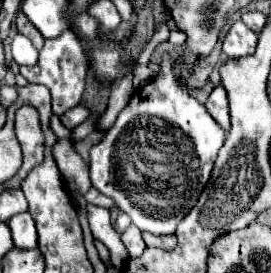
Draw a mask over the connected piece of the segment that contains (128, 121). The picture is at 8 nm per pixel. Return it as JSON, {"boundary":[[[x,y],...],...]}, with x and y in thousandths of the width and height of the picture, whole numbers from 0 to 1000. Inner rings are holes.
{"boundary":[[[624,201],[609,205],[587,238],[587,275],[572,275],[542,311],[498,326],[424,458],[328,553],[328,641],[343,685],[410,722],[432,758],[483,795],[491,824],[565,861],[646,861],[661,810],[712,766],[742,692],[771,663],[801,553],[830,516],[830,480],[808,451],[712,348],[697,348],[690,319],[661,311],[638,282],[635,238]]]}

